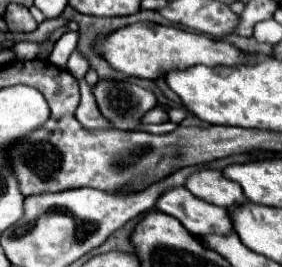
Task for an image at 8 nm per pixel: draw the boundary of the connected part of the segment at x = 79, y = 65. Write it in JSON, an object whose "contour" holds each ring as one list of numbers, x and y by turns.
{"contour":[[74,51,72,53,72,57,70,57,70,61,68,61,68,67,66,67,76,79,84,79,84,75,86,75,86,71,90,69,88,67,88,61,78,53,78,51]]}

